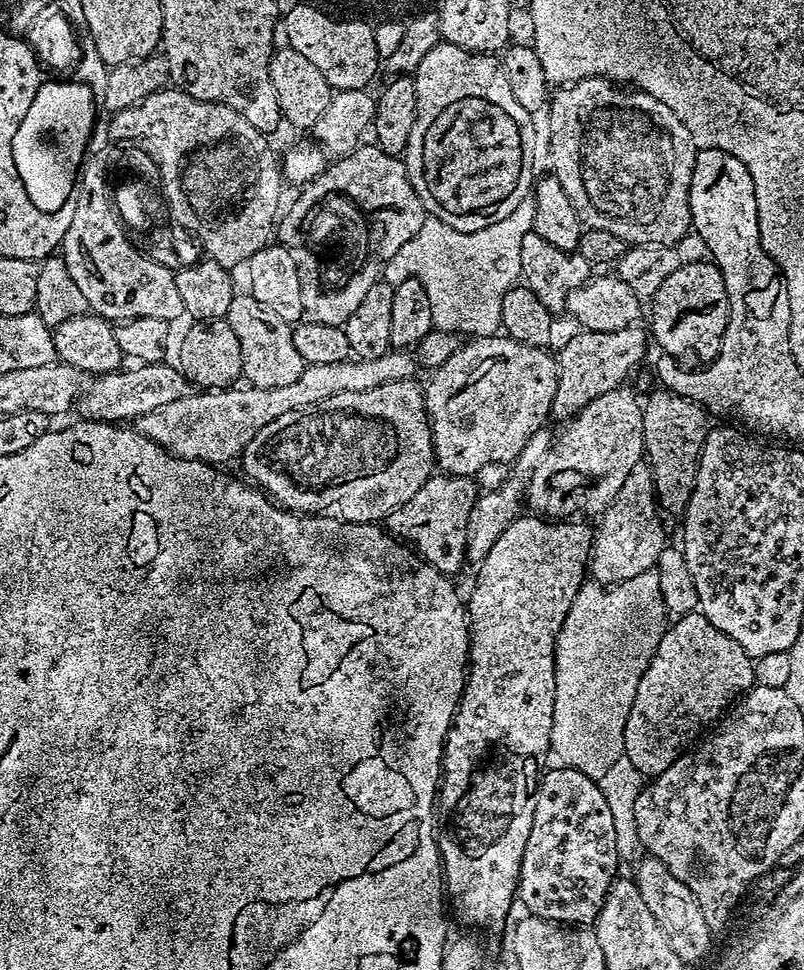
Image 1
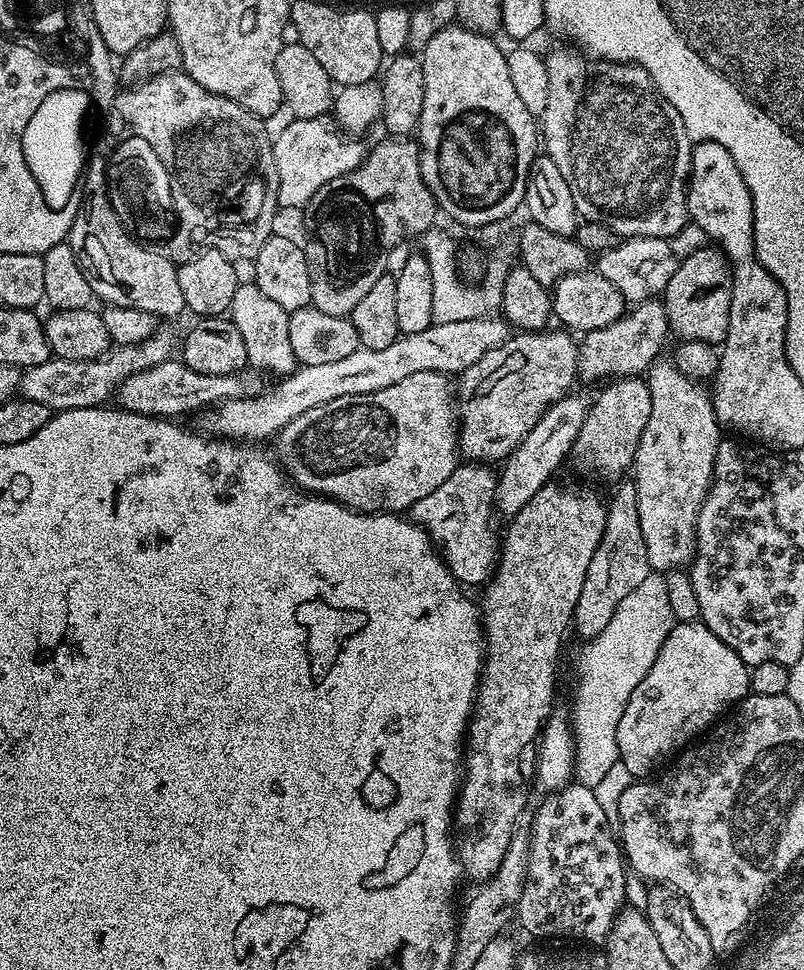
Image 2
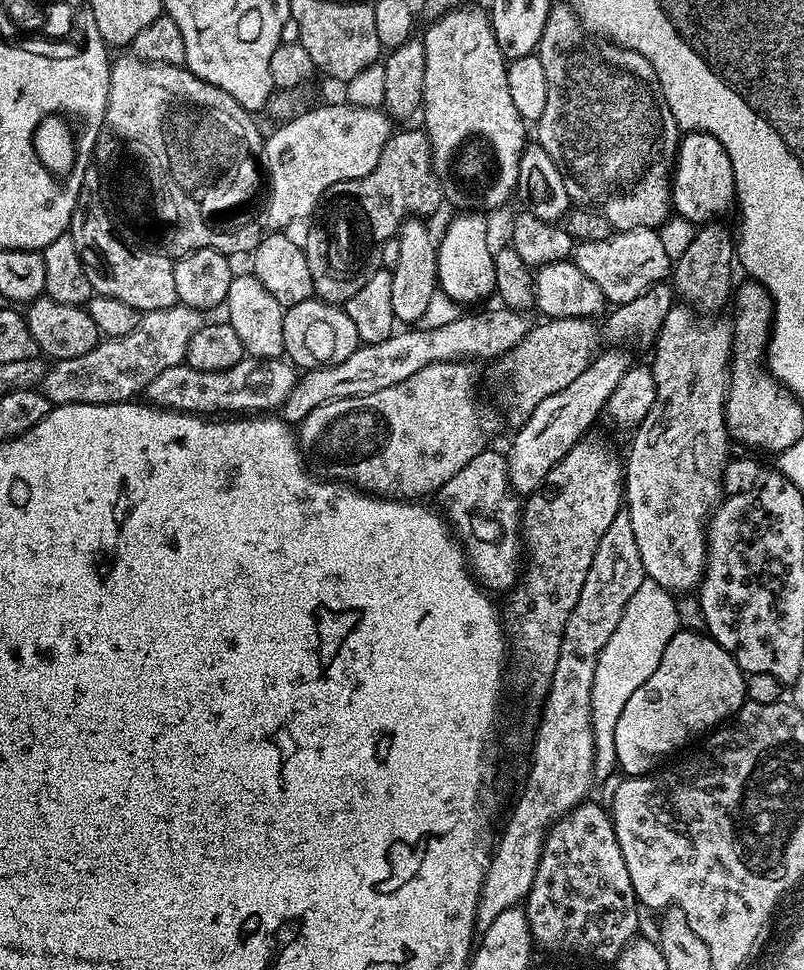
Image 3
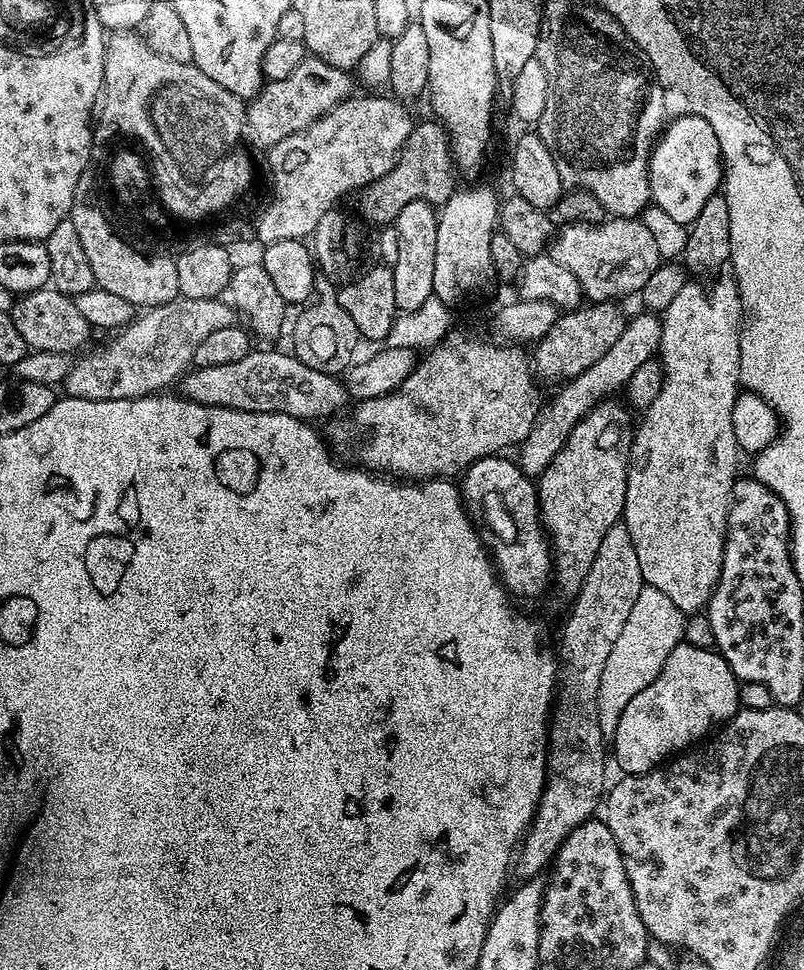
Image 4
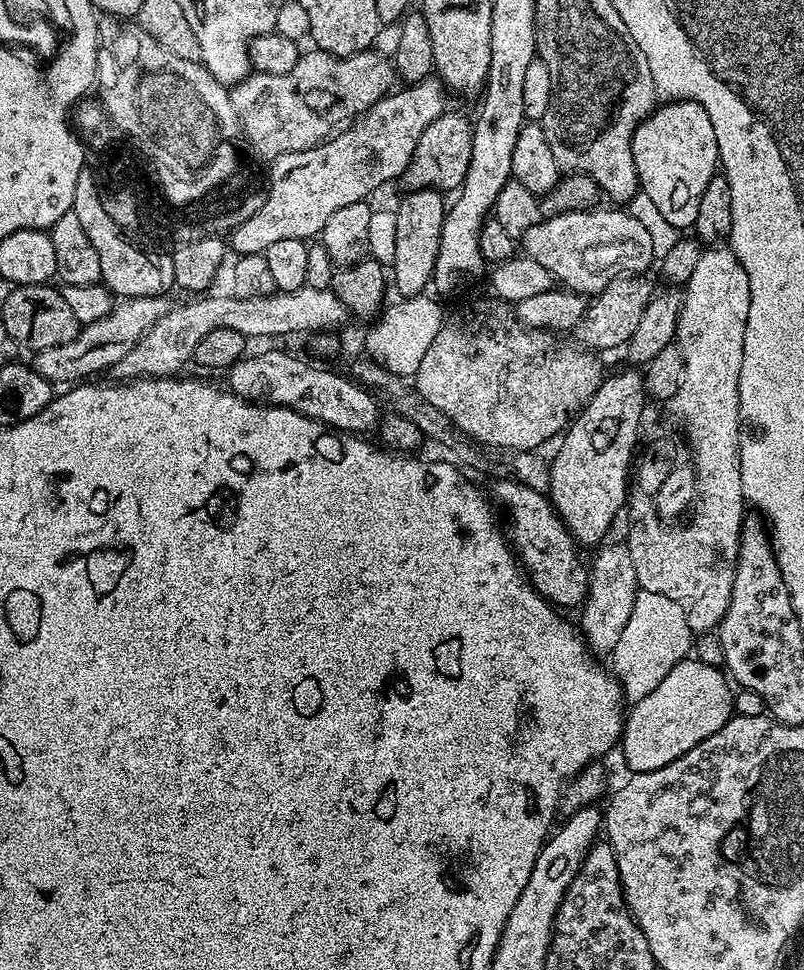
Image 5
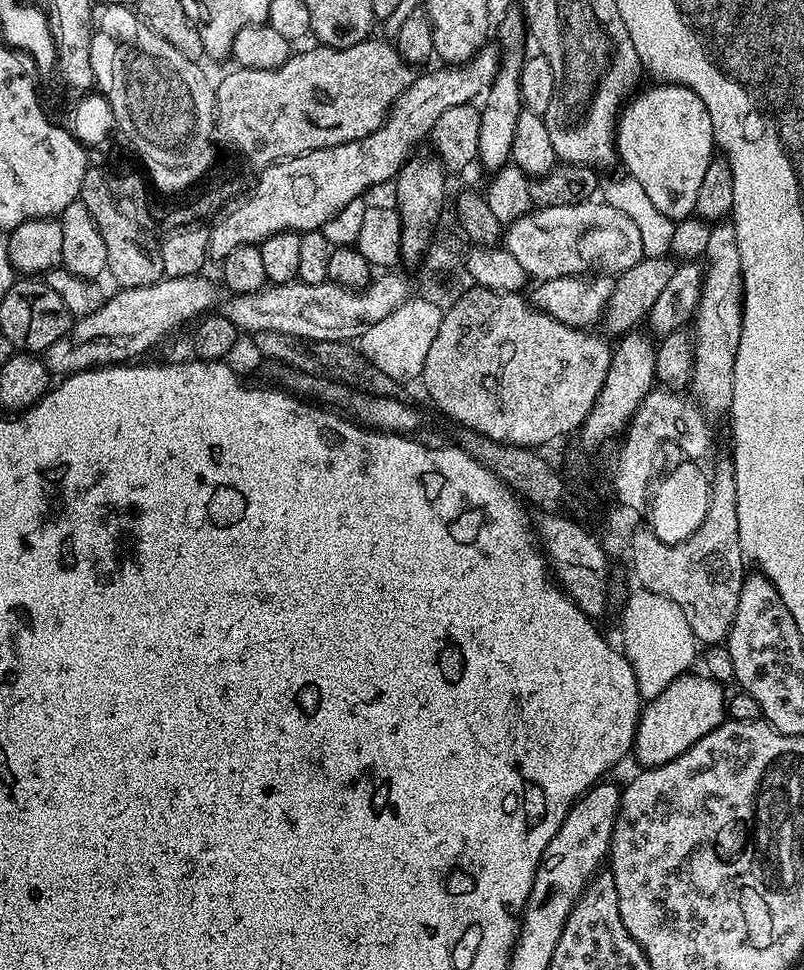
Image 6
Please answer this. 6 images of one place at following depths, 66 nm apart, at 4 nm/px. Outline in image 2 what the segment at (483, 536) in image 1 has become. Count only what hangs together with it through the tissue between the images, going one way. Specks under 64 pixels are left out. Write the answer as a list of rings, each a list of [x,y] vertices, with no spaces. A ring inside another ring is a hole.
[[[566,394],[550,405],[542,418],[534,422],[534,430],[530,430],[530,434],[526,434],[526,438],[522,438],[520,445],[503,461],[501,468],[504,469],[498,472],[494,508],[504,518],[516,516],[518,510],[522,510],[522,506],[526,506],[526,502],[530,502],[530,498],[534,498],[534,494],[538,494],[538,490],[542,490],[542,486],[555,477],[552,475],[559,468],[564,455],[567,457],[571,453],[590,403],[589,397],[572,395]]]

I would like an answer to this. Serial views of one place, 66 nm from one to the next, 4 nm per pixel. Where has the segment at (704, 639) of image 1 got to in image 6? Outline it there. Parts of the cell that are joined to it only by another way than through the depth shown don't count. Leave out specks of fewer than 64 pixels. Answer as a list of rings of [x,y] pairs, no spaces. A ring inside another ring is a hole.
[[[707,674],[679,676],[662,694],[643,705],[640,720],[636,724],[634,756],[641,760],[644,768],[657,768],[678,758],[694,742],[710,734],[726,719],[726,688]]]

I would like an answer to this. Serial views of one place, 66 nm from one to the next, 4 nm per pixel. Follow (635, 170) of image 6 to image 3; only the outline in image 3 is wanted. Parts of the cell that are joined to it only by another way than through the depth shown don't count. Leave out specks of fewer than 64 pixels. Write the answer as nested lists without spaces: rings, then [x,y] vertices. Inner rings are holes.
[[[692,130],[681,139],[676,150],[676,162],[672,170],[672,207],[675,215],[682,219],[692,221],[696,226],[705,222],[715,221],[728,207],[732,208],[737,203],[734,180],[734,170],[722,142],[714,138],[709,132]]]

